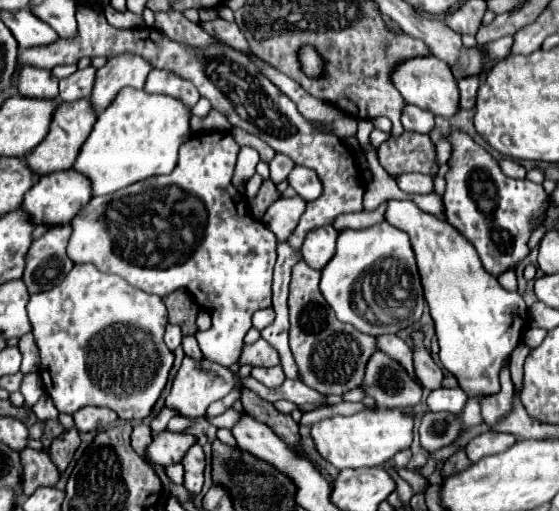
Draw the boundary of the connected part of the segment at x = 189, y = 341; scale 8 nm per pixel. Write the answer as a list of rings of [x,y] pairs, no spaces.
[[[186,336],[186,338],[182,338],[182,348],[184,348],[186,356],[194,358],[196,362],[202,362],[202,360],[204,360],[204,354],[202,354],[202,350],[198,348],[198,342],[196,342],[194,336]]]

